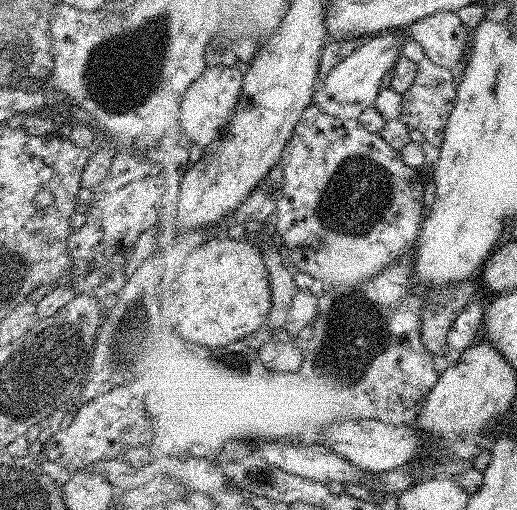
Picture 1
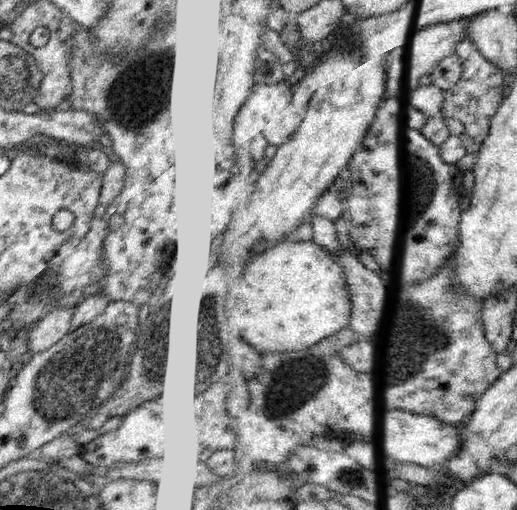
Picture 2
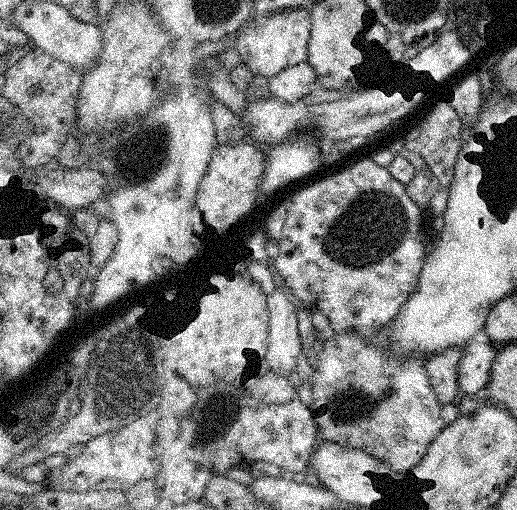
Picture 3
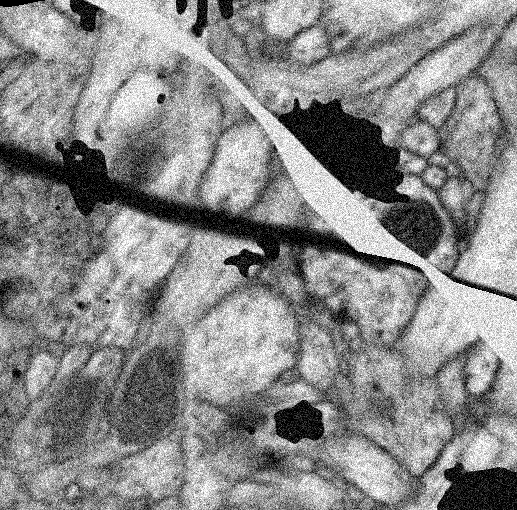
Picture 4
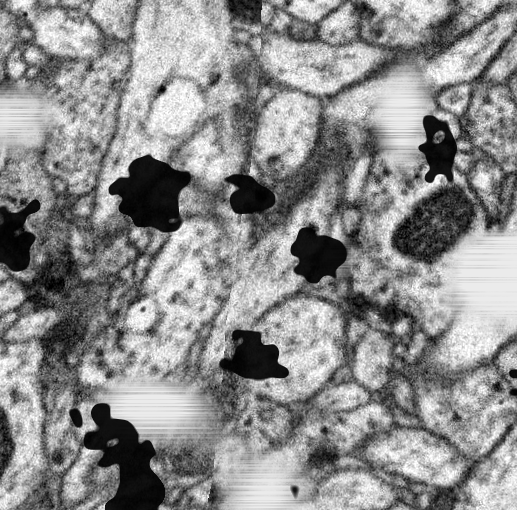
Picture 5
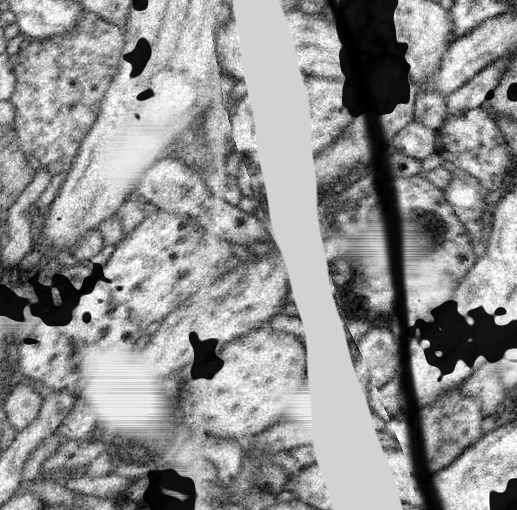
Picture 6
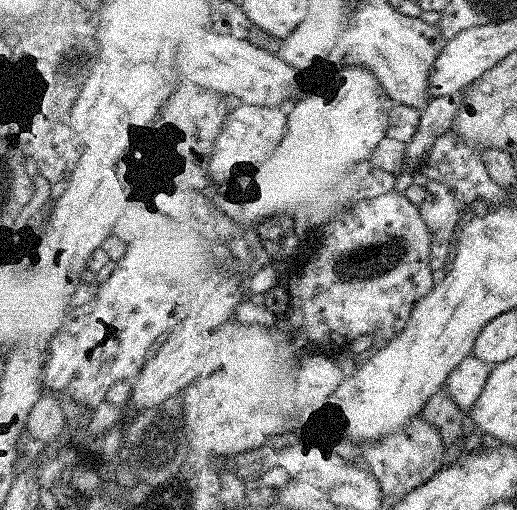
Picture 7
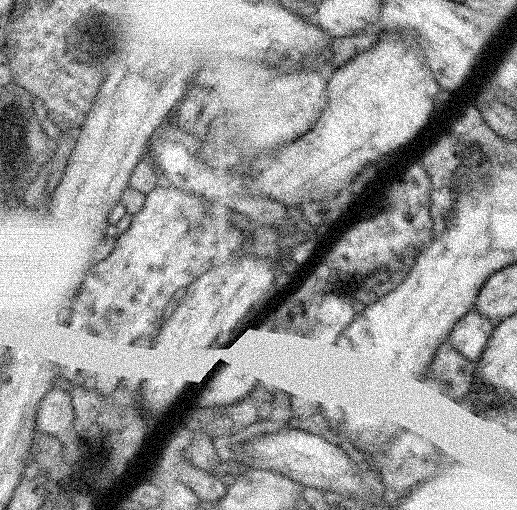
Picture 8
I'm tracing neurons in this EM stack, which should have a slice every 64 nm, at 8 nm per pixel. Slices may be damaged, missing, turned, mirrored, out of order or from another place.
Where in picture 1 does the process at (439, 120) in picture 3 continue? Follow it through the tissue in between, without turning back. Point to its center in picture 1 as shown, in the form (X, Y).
(428, 106)

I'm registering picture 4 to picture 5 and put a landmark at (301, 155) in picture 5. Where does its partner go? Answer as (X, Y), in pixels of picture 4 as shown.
(252, 194)

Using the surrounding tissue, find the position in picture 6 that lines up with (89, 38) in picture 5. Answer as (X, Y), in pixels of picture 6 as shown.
(77, 22)

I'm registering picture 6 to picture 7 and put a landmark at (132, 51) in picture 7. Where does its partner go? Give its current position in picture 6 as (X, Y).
(164, 63)

